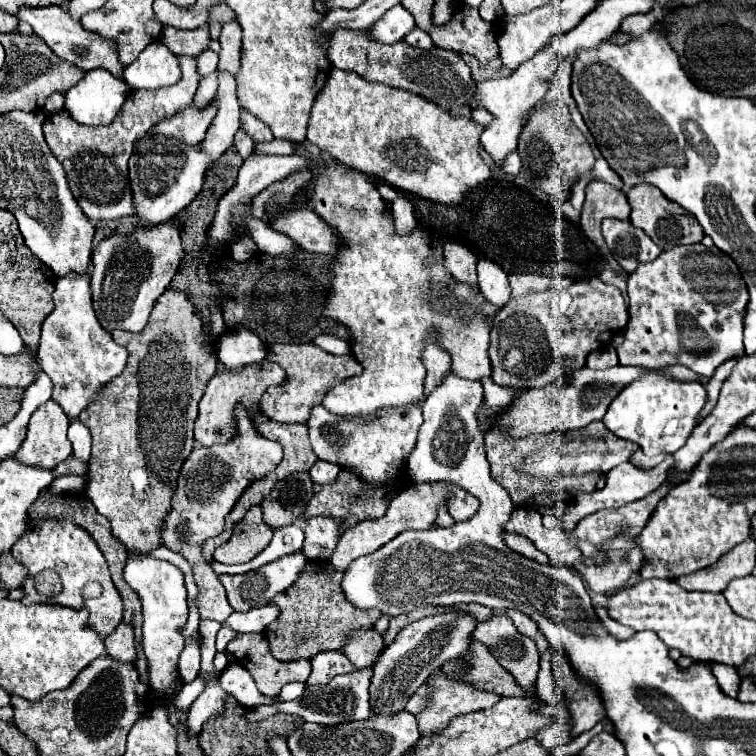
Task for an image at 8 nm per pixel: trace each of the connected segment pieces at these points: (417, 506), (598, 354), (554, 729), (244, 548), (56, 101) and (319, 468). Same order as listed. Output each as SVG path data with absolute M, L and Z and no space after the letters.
M434 482L434 484L414 484L412 488L404 490L402 494L398 494L390 502L388 512L382 518L364 520L364 522L358 522L356 526L348 528L342 534L342 538L338 540L336 550L330 556L330 564L336 570L346 570L352 560L376 552L380 546L384 546L386 542L390 542L392 538L396 538L404 530L428 530L428 528L432 528L432 524L436 520L436 508L438 508L438 504L442 504L446 500L448 500L448 490L446 490L446 486L442 482Z
M612 346L590 352L588 360L586 360L586 366L594 368L594 370L606 370L606 368L616 366L616 364L618 364L618 356L616 356L616 350Z
M554 722L548 728L544 728L542 732L538 732L536 740L540 740L540 744L544 748L558 748L562 744L570 744L576 736L568 736L568 728L570 728L570 724Z
M260 506L250 508L234 526L232 538L218 546L214 552L214 560L222 564L240 564L252 560L258 552L262 552L272 538L272 528L262 520Z
M52 94L46 104L44 104L44 110L48 114L54 114L54 112L60 112L64 108L64 94Z
M318 460L316 464L312 464L308 474L316 484L330 484L330 482L336 480L338 472L340 472L338 464L332 464L332 462L326 462L326 460Z

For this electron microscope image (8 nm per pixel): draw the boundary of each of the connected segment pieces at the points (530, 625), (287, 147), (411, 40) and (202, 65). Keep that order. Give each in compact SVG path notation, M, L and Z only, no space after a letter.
M506 612L506 614L512 618L512 622L514 622L514 626L518 628L518 632L520 632L520 634L530 636L530 638L534 638L534 636L536 636L538 628L536 628L536 622L534 622L532 618L528 618L528 616L526 616L526 614L522 614L522 612Z
M274 138L272 142L256 144L254 148L256 148L256 152L260 152L260 154L280 154L280 156L284 156L284 154L292 154L292 152L294 152L294 142Z
M414 28L406 38L404 38L410 46L418 46L418 48L432 48L432 38L428 36L428 32L420 30L420 28Z
M204 50L198 56L198 72L200 72L200 76L208 76L210 72L216 72L216 68L218 68L218 54L212 52L212 50Z

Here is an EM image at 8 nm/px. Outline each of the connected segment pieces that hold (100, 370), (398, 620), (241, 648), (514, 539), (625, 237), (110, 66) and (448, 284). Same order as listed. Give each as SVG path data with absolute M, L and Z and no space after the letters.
M70 272L56 280L54 290L54 310L42 324L40 348L36 352L36 362L50 376L54 390L52 400L58 402L70 418L78 414L92 402L100 386L118 376L128 360L128 350L112 340L112 334L104 330L92 308L90 274Z
M430 606L430 608L418 608L414 612L408 612L408 614L400 614L400 616L394 616L390 618L390 626L384 634L384 644L392 644L392 640L396 638L396 634L406 626L406 624L412 624L424 616L430 616L430 614L438 614L438 612L448 612L450 608L442 608L442 606Z
M236 634L236 638L228 642L226 650L232 652L234 658L238 660L238 664L250 672L250 676L254 678L258 690L266 688L266 690L260 690L266 696L278 696L284 684L288 684L288 682L306 682L308 676L310 676L310 670L312 670L310 660L280 662L280 660L272 658L272 654L268 650L268 640L264 640L262 634Z
M502 532L502 538L508 544L508 548L512 548L518 554L522 554L522 556L526 556L530 560L536 560L540 564L548 564L550 562L550 558L544 552L540 552L530 538L526 538L522 534L514 534L514 532Z
M604 220L602 234L614 260L626 270L634 272L640 262L652 262L662 252L652 238L632 226L630 220Z
M24 6L24 8L18 8L16 18L18 18L20 22L30 24L30 26L34 28L34 32L50 46L50 50L52 50L58 58L62 58L62 60L66 60L66 62L70 62L70 64L74 64L74 66L78 66L78 68L82 68L84 72L86 72L86 70L94 70L94 68L106 68L106 70L112 72L114 76L122 78L122 64L118 62L116 44L112 44L112 40L106 40L106 38L102 38L102 36L98 36L98 34L86 32L86 30L84 30L76 20L72 20L70 14L68 14L66 10L62 10L60 6L44 6L44 8L28 8L28 6Z
M340 162L326 164L324 172L318 174L312 182L312 208L318 216L322 216L330 226L334 226L346 240L336 264L332 268L332 292L328 298L328 310L324 312L332 320L344 324L352 332L352 354L364 366L360 376L352 376L342 384L334 386L322 400L322 406L340 416L340 418L360 418L360 420L376 420L390 408L398 412L408 412L408 406L420 404L424 396L424 376L426 368L422 364L422 348L424 336L434 328L440 330L440 344L448 350L452 358L452 370L458 376L468 380L482 380L490 376L492 364L488 360L488 334L490 324L478 312L484 296L474 292L466 284L458 284L446 272L444 262L434 264L432 268L424 268L422 260L428 256L428 234L422 228L416 228L410 236L398 236L394 232L392 216L386 212L384 200L374 186L374 178L356 172Z

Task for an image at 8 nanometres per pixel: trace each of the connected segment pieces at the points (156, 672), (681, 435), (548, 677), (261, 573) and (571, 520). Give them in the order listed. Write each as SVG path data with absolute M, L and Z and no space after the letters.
M142 558L142 560L126 562L124 580L138 592L142 600L142 614L144 614L142 646L144 646L144 654L150 666L150 684L156 690L164 690L170 686L170 680L178 664L178 656L184 648L182 628L188 620L184 574L172 562L156 560L156 558Z
M646 374L632 382L632 386L626 386L618 398L612 400L610 422L604 424L612 434L636 442L646 456L676 452L686 444L706 400L708 392L700 382L676 382L656 374Z
M546 652L546 654L542 654L540 656L540 676L538 676L538 680L536 680L536 696L542 700L542 702L546 702L546 704L550 704L550 706L554 706L554 708L560 708L560 698L558 698L558 694L556 694L556 682L552 680L552 664L550 664L550 652Z
M294 552L292 556L282 556L280 560L274 560L272 564L266 564L258 570L252 570L252 572L246 572L246 574L240 574L240 576L220 576L220 582L224 584L226 588L226 594L228 594L228 602L234 610L252 610L254 606L266 606L276 594L288 590L300 576L300 572L304 570L304 566L308 564L308 558L304 556L304 552Z
M666 454L664 460L652 470L638 470L630 462L624 462L624 464L616 466L616 468L612 468L608 472L608 476L606 476L606 486L602 490L596 490L592 494L575 496L561 518L561 527L565 532L570 533L574 530L579 520L582 520L584 516L588 516L590 512L598 512L598 510L604 510L604 508L620 508L624 504L630 504L634 500L640 500L640 498L648 496L650 492L654 492L666 480L666 472L672 468L672 464L674 464L674 456Z

